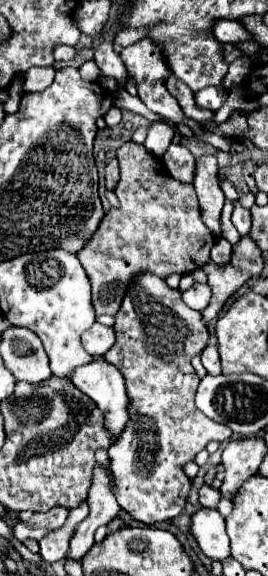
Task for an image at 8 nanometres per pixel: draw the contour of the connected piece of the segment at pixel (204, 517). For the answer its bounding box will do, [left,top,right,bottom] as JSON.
[191,508,229,560]

